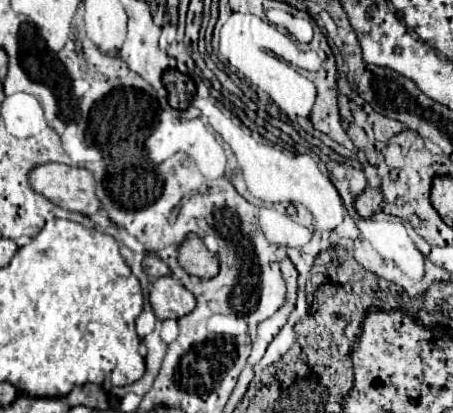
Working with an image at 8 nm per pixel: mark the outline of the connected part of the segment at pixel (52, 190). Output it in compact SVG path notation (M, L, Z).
M63 163L35 165L29 171L29 185L61 209L83 215L91 215L101 209L99 199L95 197L93 175L87 169Z

